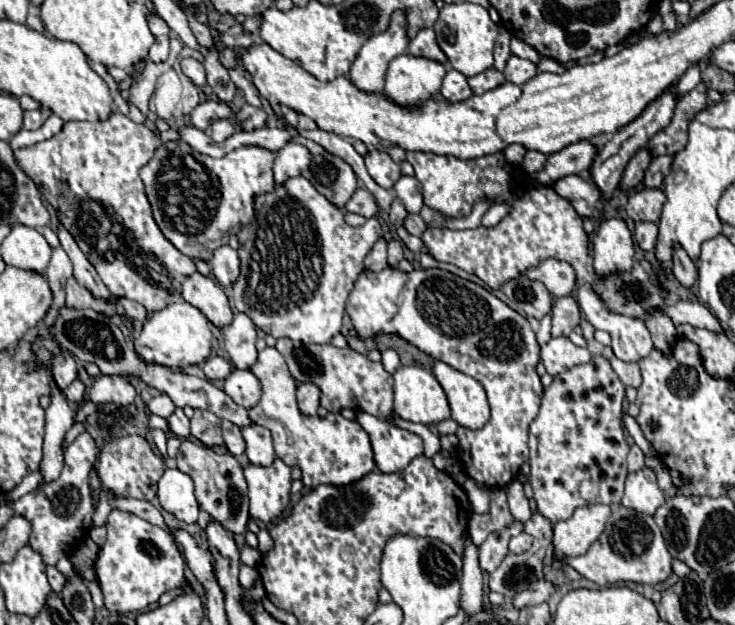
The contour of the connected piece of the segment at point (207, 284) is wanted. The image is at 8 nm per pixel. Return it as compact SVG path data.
M195 272L183 282L183 298L189 304L197 306L219 330L231 324L233 320L229 300L213 278L205 278L199 272Z

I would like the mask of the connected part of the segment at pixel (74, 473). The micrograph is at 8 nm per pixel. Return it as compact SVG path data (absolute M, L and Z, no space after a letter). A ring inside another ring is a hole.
M87 432L79 434L75 442L69 444L65 450L63 474L55 482L29 492L11 504L15 514L21 514L31 522L29 546L41 554L45 564L51 566L57 564L57 560L61 556L67 556L87 536L91 528L91 518L95 508L91 506L91 490L87 486L87 474L93 462L97 460L97 452L99 448L95 440Z

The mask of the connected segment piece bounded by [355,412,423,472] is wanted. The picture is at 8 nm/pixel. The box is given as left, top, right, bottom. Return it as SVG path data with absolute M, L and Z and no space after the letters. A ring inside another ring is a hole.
M355 412L355 420L363 426L363 430L367 430L375 466L381 472L399 472L413 458L423 454L423 440L417 434L363 412Z

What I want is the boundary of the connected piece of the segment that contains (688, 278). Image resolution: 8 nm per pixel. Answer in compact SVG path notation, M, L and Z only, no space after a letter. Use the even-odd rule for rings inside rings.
M679 246L675 248L675 254L673 254L673 274L679 280L679 284L685 288L691 288L697 282L695 262L691 262L691 258Z

